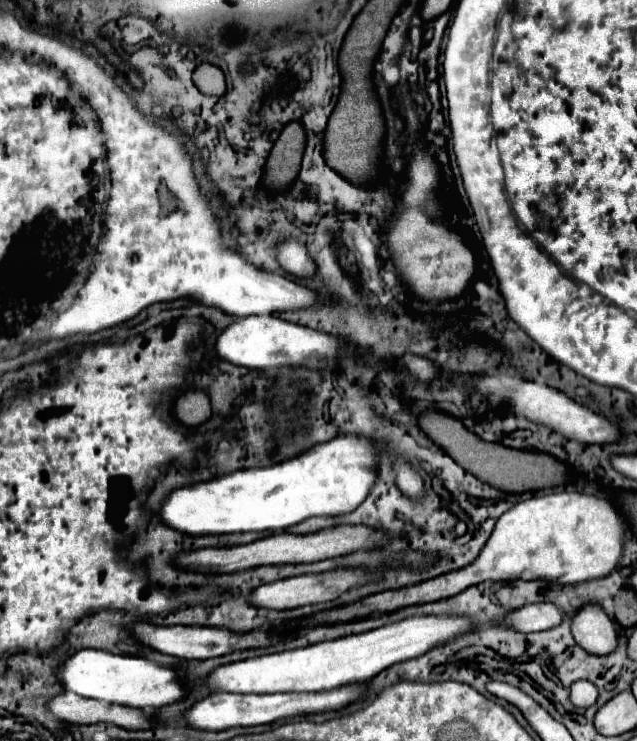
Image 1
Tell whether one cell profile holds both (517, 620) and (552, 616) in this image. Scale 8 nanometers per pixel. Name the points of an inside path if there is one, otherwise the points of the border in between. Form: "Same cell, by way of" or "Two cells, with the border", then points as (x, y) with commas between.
Same cell, by way of (534, 619)

